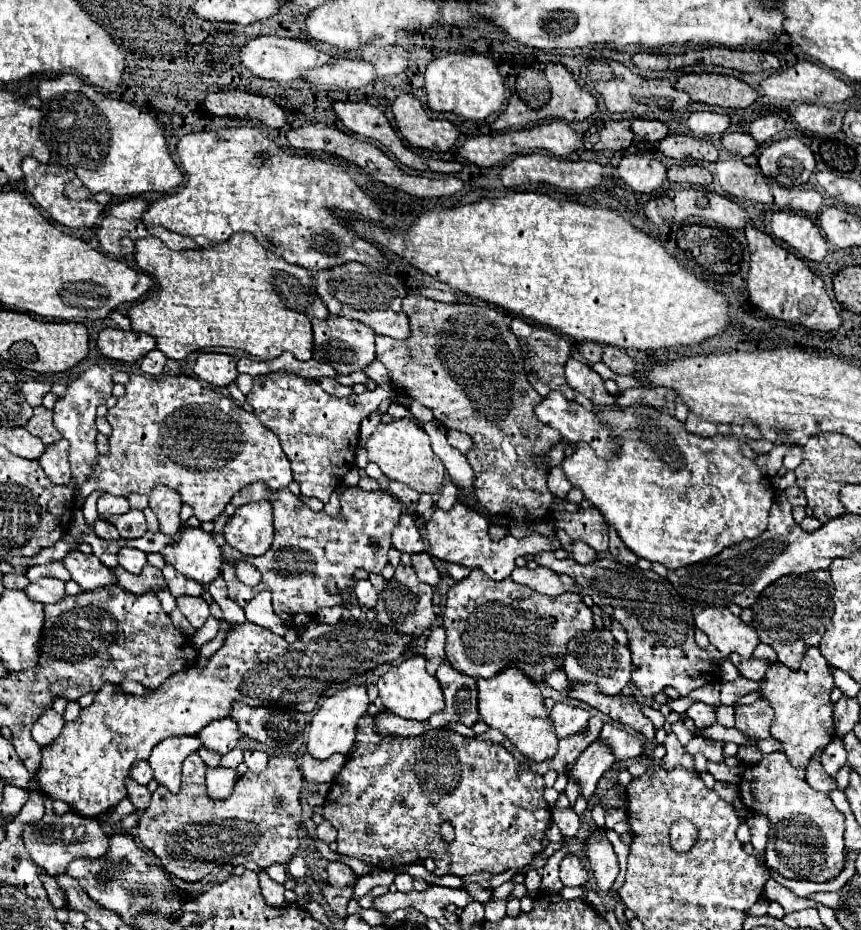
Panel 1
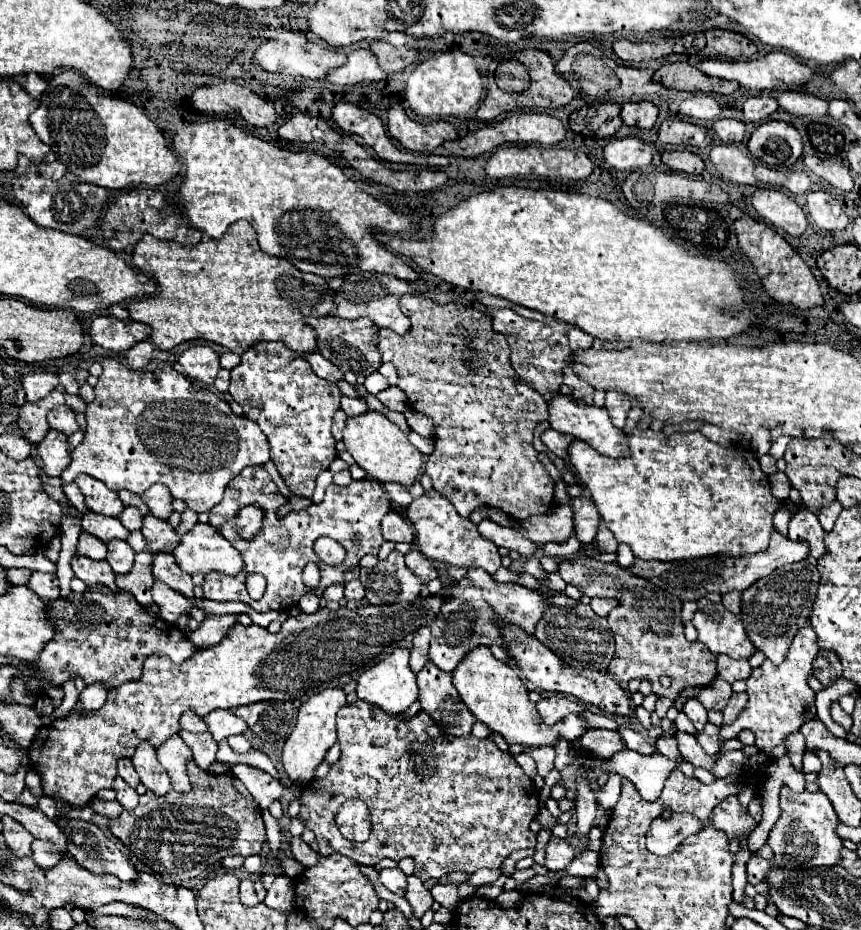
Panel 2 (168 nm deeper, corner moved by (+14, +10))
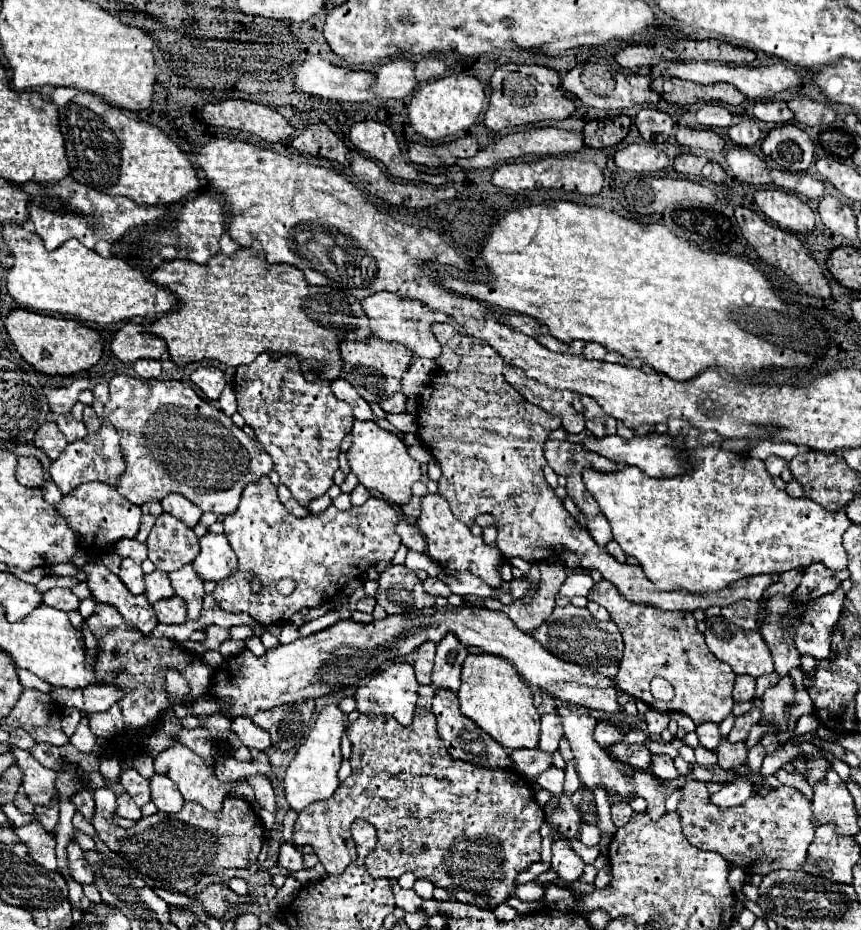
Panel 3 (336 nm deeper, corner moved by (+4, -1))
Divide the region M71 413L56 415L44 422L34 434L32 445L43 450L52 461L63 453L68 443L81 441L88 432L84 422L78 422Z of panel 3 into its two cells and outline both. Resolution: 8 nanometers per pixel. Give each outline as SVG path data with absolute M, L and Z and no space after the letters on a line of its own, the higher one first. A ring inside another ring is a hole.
M71 413L56 415L53 421L59 426L59 430L63 432L68 443L81 441L88 432L84 422L78 422Z
M53 419L44 422L34 434L32 445L43 450L44 454L52 461L58 458L59 454L63 453L68 445L63 432L59 430L58 424Z

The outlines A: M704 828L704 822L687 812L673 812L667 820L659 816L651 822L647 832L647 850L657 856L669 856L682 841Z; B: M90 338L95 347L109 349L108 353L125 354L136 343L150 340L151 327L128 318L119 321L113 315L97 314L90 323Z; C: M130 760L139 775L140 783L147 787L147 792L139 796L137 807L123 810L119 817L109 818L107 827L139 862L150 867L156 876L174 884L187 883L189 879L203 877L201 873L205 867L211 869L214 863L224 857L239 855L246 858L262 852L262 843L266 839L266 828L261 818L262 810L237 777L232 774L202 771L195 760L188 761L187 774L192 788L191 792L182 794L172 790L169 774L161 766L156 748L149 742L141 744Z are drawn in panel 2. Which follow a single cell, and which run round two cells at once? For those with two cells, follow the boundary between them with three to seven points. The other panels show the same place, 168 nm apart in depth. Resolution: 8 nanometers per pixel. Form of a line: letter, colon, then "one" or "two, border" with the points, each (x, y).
A: one
B: one
C: two, border (147, 790), (160, 795), (172, 790)

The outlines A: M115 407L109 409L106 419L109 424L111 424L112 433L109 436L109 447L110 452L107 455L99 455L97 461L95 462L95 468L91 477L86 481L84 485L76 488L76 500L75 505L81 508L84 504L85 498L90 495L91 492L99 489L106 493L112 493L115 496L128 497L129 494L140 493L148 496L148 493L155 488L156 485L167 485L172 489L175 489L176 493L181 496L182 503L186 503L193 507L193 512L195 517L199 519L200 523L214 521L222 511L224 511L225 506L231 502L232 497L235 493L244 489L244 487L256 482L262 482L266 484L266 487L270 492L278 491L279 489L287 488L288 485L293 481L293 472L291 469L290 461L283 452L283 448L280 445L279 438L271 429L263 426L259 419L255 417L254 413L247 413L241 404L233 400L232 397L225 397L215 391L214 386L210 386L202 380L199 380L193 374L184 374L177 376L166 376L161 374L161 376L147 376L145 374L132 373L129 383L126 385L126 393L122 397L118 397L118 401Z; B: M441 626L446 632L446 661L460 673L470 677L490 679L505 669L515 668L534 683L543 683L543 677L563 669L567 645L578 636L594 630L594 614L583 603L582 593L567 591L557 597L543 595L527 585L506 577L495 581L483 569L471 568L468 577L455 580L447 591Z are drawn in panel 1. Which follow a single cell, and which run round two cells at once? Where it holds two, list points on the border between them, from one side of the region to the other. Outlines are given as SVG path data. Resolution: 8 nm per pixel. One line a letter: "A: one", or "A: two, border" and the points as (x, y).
A: one
B: one

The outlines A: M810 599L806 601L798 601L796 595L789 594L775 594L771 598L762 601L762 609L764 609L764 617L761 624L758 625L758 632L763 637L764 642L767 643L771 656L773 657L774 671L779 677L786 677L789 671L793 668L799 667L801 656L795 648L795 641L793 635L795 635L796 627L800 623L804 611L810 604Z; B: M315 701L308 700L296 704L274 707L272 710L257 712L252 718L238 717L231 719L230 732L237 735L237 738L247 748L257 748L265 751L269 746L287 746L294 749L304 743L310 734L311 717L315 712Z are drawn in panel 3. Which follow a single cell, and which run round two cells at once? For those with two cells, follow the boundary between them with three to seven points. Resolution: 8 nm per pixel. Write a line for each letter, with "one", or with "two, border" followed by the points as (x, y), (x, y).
A: one
B: two, border (252, 718), (268, 734), (272, 744)

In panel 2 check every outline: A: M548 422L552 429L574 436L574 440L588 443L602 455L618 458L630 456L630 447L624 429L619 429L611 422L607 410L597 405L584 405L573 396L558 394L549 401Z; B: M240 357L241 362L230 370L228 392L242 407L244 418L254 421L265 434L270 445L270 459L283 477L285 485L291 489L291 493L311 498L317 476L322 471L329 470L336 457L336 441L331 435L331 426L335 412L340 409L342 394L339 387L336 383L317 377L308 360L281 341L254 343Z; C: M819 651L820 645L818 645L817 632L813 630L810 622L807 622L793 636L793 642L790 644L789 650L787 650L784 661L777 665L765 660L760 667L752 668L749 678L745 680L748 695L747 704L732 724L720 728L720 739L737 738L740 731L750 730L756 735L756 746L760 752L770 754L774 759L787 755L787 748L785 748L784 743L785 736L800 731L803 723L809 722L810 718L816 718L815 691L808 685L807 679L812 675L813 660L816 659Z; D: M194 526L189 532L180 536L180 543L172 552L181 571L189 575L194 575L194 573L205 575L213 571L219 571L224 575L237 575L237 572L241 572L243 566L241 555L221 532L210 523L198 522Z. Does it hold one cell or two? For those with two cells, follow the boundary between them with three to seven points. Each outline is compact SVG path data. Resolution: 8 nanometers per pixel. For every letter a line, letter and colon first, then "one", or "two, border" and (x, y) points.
A: one
B: one
C: one
D: one

